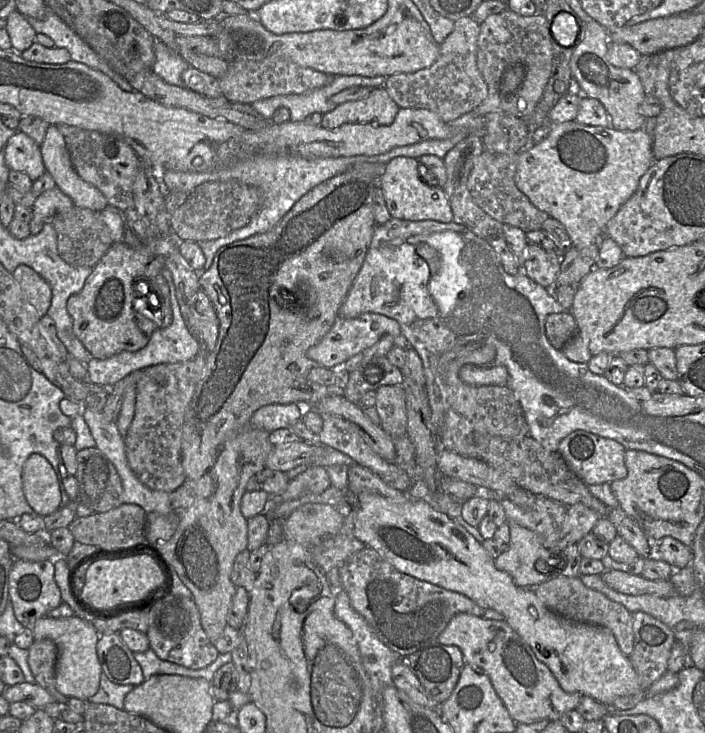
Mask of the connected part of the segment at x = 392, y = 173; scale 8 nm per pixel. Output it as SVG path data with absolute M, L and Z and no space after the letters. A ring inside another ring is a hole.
M396 157L385 165L379 186L383 190L386 206L392 218L407 221L434 220L442 223L453 221L453 212L444 190L424 184L417 159Z

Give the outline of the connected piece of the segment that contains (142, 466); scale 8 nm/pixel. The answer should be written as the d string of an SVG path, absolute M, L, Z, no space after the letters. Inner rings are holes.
M200 345L199 353L189 361L149 366L136 385L135 413L124 437L126 457L135 476L152 490L171 493L186 481L181 463L182 427L208 353Z

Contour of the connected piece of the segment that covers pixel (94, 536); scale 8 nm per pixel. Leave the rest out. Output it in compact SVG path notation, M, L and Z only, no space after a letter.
M121 504L103 513L93 513L89 516L76 517L68 529L75 541L82 544L94 545L107 550L131 548L147 542L146 534L147 513L137 504Z

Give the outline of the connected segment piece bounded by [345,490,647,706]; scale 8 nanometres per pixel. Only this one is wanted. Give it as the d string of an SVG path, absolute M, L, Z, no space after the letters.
M345 490L345 492L347 493L347 497L349 498L349 503L351 505L351 509L353 512L353 522L354 522L353 532L355 537L359 541L363 542L365 546L368 546L376 550L378 553L380 553L380 555L383 556L399 572L410 575L418 580L435 584L446 590L463 594L469 599L471 599L473 602L475 602L481 608L492 609L500 613L503 616L503 620L505 620L507 624L531 647L536 658L549 668L554 677L557 679L560 687L565 692L567 693L578 692L583 696L585 695L590 696L595 700L599 701L600 703L604 704L605 706L609 706L617 697L647 692L642 690L641 681L631 664L630 658L622 653L610 629L599 625L569 620L548 609L539 600L539 598L535 593L535 590L521 588L517 586L514 583L512 577L508 573L497 570L494 564L494 560L483 548L482 544L480 544L460 523L454 521L447 514L436 511L428 502L424 500L408 499L408 495L405 501L395 501L393 499L384 497L380 494L371 491L364 491L355 494L352 494L347 490Z

